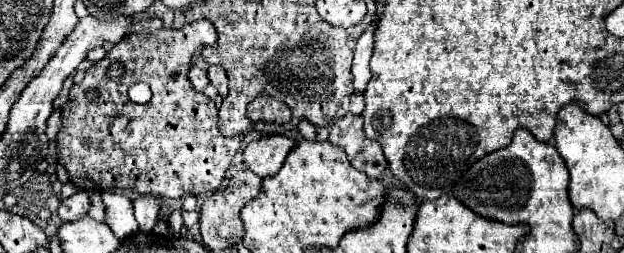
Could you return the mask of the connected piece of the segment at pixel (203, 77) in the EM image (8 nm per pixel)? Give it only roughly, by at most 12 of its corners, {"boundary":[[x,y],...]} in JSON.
{"boundary":[[199,67],[189,69],[193,87],[203,91],[209,83],[207,71]]}

